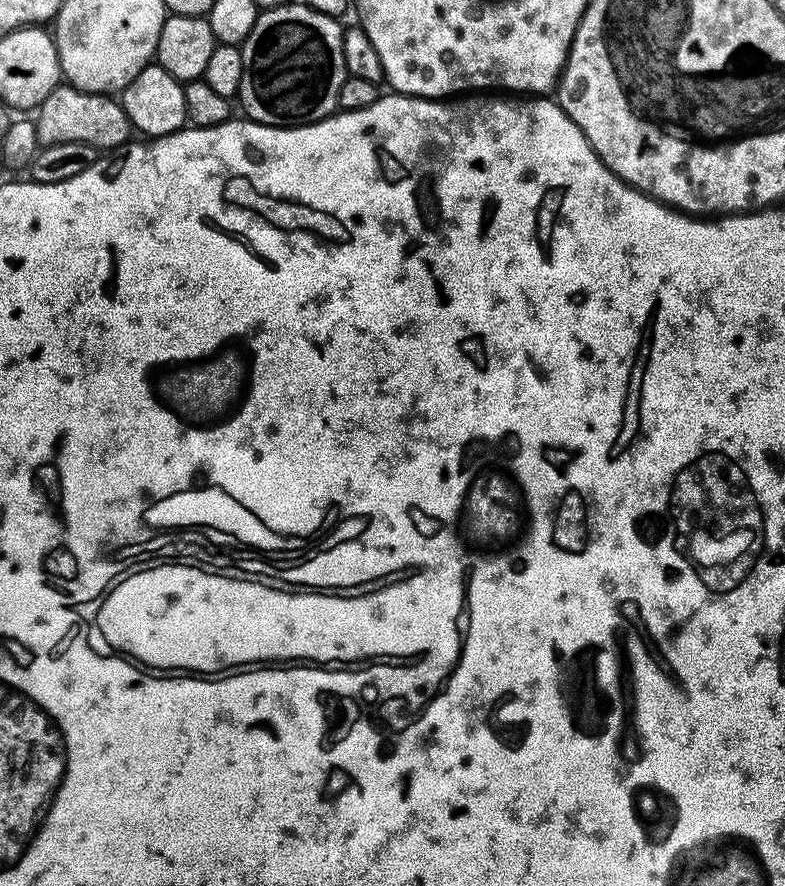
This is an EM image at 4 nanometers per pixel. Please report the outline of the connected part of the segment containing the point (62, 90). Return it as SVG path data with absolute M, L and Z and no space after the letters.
M61 82L54 90L50 90L48 97L35 109L34 119L37 140L41 146L58 142L82 142L98 150L120 150L129 143L128 135L134 132L119 99L103 92L84 92L67 82Z

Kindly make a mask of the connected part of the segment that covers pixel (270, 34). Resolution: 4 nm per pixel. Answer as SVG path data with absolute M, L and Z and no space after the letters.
M286 2L277 8L261 11L254 22L254 30L240 48L242 76L238 99L244 103L247 119L257 124L271 124L277 128L291 128L301 124L317 124L337 111L338 90L349 76L342 58L344 28L334 16L327 16L308 7L307 3Z

